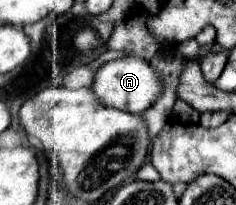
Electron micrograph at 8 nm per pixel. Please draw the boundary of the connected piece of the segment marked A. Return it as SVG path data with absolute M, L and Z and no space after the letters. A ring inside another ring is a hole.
M120 57L120 59L104 63L96 71L90 89L96 95L96 99L100 101L100 105L138 115L138 113L146 111L154 103L154 99L160 95L162 81L160 81L160 75L150 67L148 61L138 59L138 57Z

